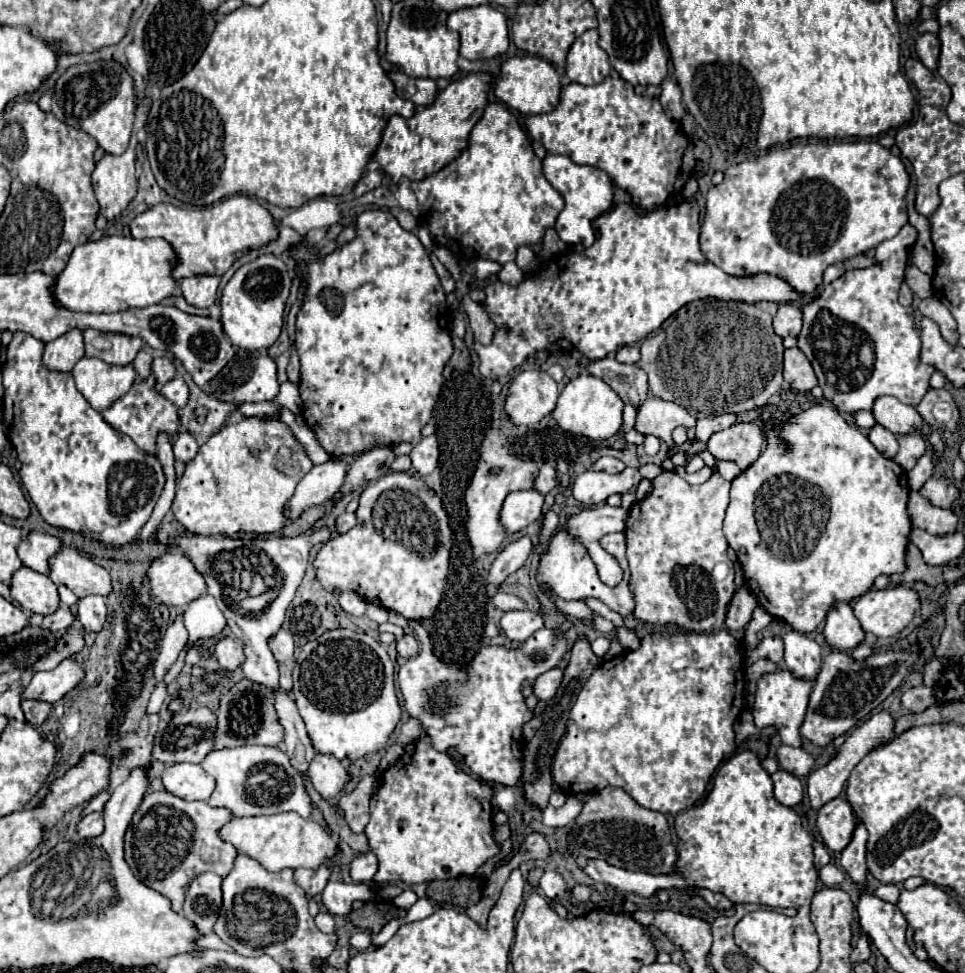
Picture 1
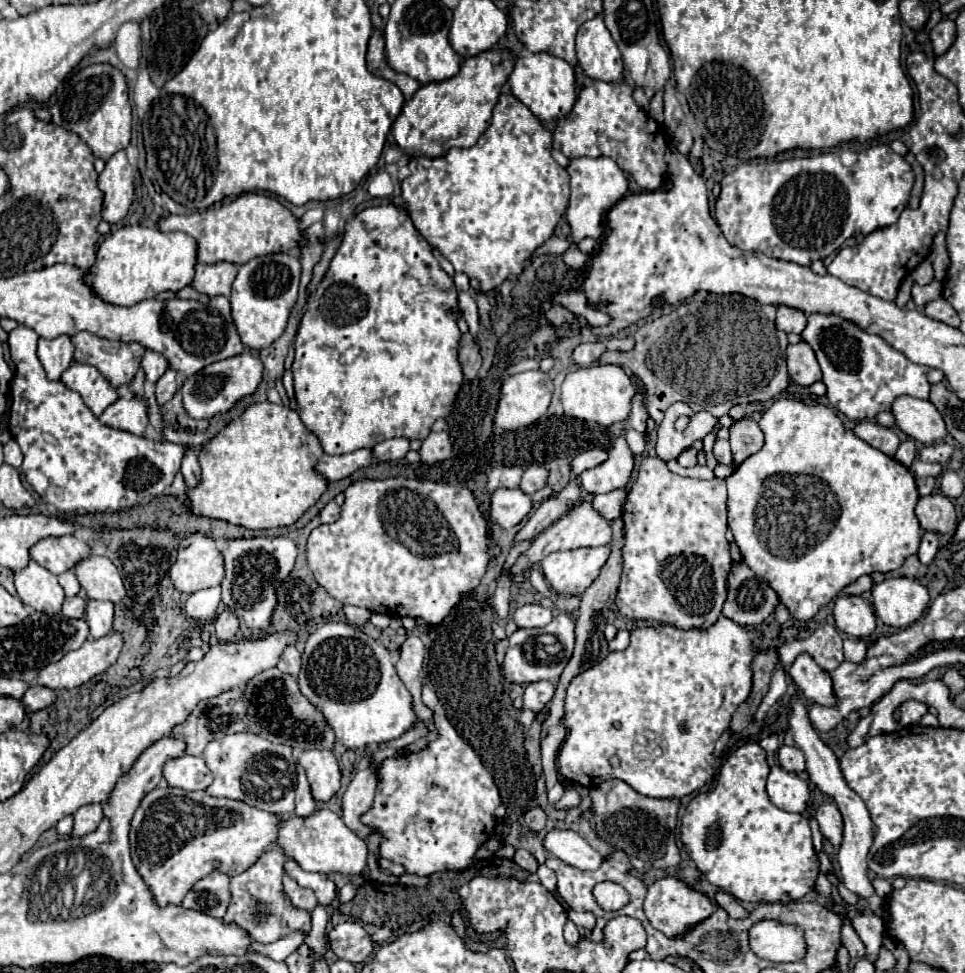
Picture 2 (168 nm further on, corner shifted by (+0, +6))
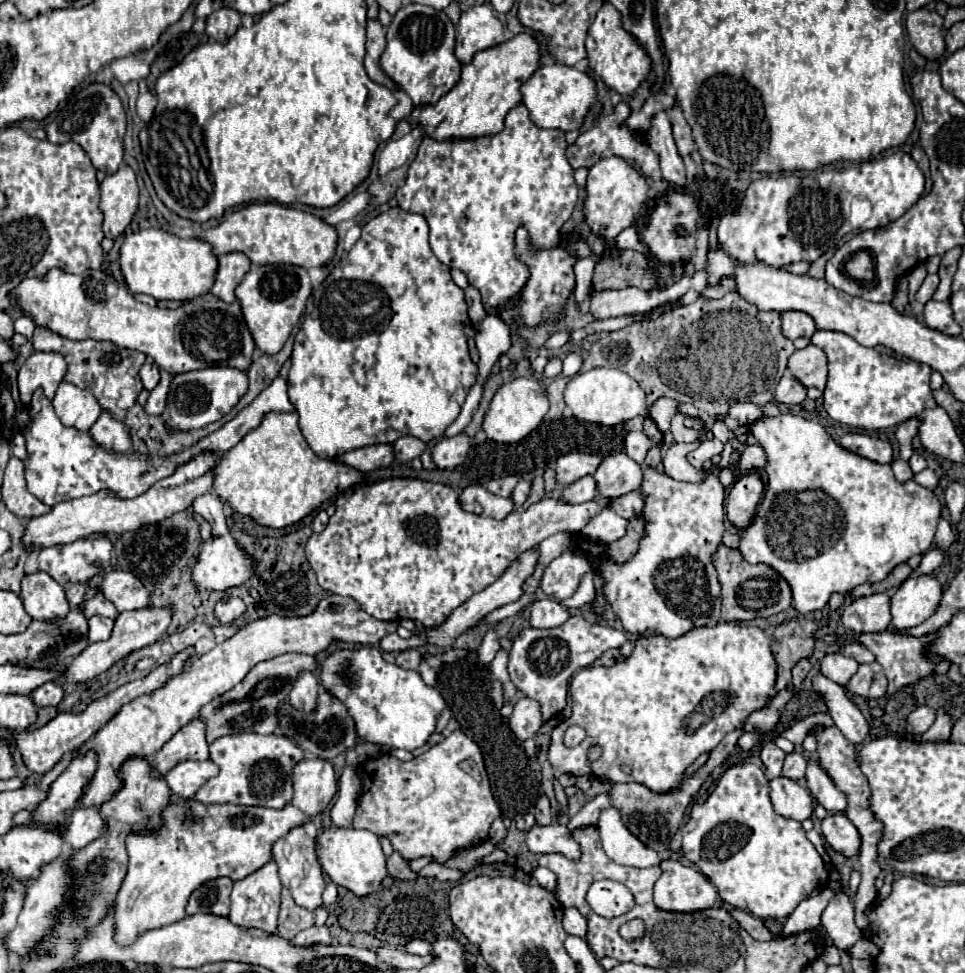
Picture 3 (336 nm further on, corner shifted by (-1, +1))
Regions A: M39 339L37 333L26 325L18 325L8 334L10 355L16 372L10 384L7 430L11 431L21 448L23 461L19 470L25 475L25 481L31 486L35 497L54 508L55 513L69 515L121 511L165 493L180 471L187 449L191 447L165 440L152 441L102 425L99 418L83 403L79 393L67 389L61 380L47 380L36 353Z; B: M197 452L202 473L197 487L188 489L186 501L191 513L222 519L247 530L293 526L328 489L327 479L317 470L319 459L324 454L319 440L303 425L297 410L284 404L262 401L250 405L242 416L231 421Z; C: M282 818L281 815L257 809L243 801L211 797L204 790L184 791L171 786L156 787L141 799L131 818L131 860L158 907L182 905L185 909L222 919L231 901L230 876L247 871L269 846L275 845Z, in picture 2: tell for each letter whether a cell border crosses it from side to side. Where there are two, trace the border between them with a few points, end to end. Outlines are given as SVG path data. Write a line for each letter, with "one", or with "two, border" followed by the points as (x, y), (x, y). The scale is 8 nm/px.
A: one
B: one
C: two, border (230, 875), (220, 870), (214, 870), (203, 876), (186, 893), (181, 904)

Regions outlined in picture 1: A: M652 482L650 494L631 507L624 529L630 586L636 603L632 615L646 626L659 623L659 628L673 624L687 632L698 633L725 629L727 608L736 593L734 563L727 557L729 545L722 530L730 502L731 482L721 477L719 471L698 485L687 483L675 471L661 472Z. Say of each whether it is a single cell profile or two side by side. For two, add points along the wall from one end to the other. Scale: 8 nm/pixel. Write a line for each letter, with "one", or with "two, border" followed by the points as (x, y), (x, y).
A: one

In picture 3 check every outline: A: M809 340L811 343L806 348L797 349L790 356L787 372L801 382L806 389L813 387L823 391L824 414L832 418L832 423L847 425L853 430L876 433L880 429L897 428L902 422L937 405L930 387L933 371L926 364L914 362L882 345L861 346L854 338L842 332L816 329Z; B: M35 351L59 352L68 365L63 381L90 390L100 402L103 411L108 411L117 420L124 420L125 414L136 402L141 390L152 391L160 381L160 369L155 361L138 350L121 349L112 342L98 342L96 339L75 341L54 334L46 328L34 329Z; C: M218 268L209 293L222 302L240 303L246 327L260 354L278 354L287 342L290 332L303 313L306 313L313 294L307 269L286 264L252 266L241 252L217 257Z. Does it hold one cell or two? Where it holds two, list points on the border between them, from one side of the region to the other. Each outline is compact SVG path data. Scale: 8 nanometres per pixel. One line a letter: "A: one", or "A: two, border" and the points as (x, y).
A: two, border (810, 343), (817, 345), (822, 350), (826, 359), (827, 374), (823, 390)
B: two, border (147, 357), (138, 371), (144, 388)
C: two, border (252, 266), (234, 289), (236, 300)

